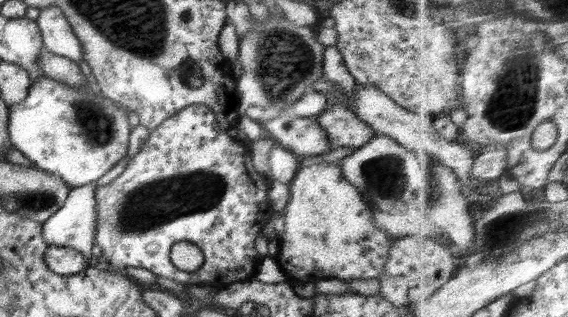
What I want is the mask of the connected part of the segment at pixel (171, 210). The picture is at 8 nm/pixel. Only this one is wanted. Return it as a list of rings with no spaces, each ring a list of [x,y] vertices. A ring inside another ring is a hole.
[[[190,105],[150,132],[146,145],[128,163],[125,170],[105,187],[96,188],[96,236],[94,244],[102,248],[102,257],[125,273],[126,267],[144,268],[182,284],[212,286],[218,289],[233,282],[254,278],[261,264],[255,246],[259,232],[269,221],[274,210],[268,198],[270,179],[253,166],[251,155],[238,140],[218,127],[212,111],[204,105]],[[188,241],[200,248],[203,264],[199,270],[178,270],[170,261],[175,242]]]

